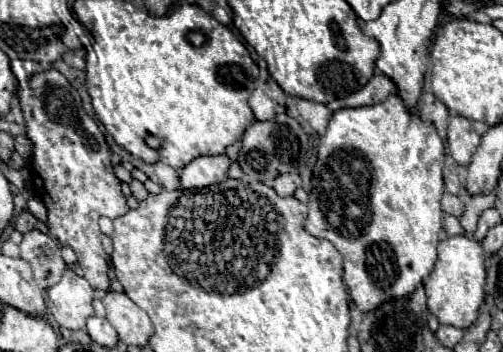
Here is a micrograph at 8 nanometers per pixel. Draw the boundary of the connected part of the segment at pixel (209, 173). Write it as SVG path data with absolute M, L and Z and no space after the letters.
M227 155L197 157L179 171L181 189L199 189L221 183L227 177L227 167L229 167Z

